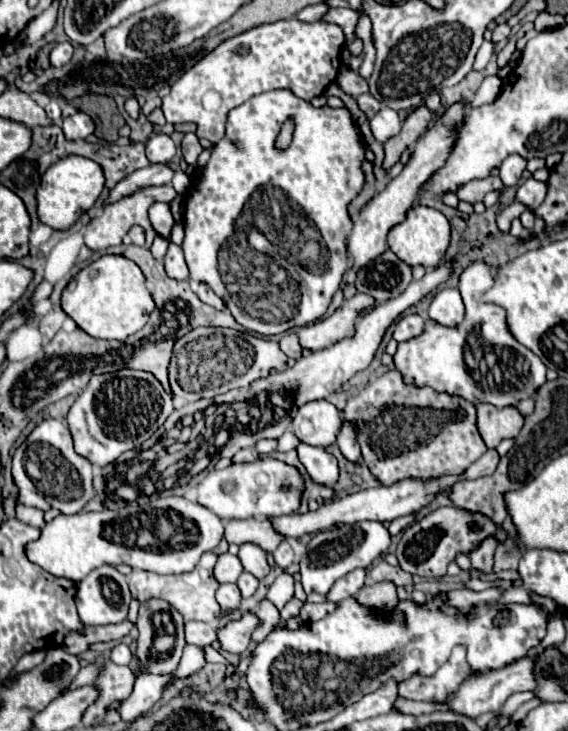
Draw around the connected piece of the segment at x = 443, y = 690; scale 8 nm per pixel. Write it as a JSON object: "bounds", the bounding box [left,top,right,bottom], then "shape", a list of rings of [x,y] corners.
{"bounds":[398,646,474,702],"shape":[[[456,646],[446,664],[438,668],[432,678],[412,676],[410,680],[398,684],[398,694],[402,698],[424,700],[424,702],[442,702],[450,692],[454,692],[462,680],[474,676],[470,668],[466,668],[466,650]]]}

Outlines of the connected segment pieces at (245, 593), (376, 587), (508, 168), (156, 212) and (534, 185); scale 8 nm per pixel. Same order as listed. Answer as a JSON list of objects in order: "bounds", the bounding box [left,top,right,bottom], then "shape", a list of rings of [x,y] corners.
[{"bounds":[238,572,258,598],"shape":[[[242,572],[240,574],[240,578],[238,578],[238,588],[240,588],[240,592],[242,592],[242,598],[250,598],[254,592],[256,592],[256,588],[258,588],[258,578],[254,576],[254,574],[250,574],[250,572]]]},{"bounds":[358,582,398,608],"shape":[[[374,582],[374,584],[366,584],[362,588],[362,594],[358,594],[358,598],[364,604],[374,604],[374,608],[382,608],[382,604],[394,604],[394,600],[398,600],[396,594],[396,586],[392,582]]]},{"bounds":[500,154,526,186],"shape":[[[516,154],[508,156],[500,166],[500,178],[504,186],[516,186],[524,170],[526,170],[526,160],[522,156],[516,156]]]},{"bounds":[150,202,174,238],"shape":[[[162,202],[152,204],[150,206],[150,222],[152,222],[154,230],[160,236],[168,238],[170,236],[170,230],[172,230],[172,224],[174,224],[174,216],[170,212],[170,206],[168,204],[162,204]]]},{"bounds":[516,178,546,210],"shape":[[[528,178],[524,184],[520,184],[516,198],[520,204],[528,206],[530,210],[536,210],[546,198],[546,184],[538,182],[534,178]]]}]

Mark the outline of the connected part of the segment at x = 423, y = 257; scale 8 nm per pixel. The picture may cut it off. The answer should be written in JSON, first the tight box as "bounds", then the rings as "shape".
{"bounds":[388,206,450,270],"shape":[[[414,206],[402,224],[396,224],[388,234],[388,246],[390,250],[404,260],[408,266],[424,266],[426,270],[432,270],[438,266],[438,262],[444,258],[448,246],[450,246],[450,222],[446,216],[434,208],[428,206]]]}

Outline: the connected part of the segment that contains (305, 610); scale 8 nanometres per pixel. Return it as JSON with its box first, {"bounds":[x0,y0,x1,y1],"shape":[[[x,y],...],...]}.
{"bounds":[300,603,335,622],"shape":[[[305,603],[300,610],[300,618],[303,622],[314,622],[322,619],[335,609],[335,603]]]}

